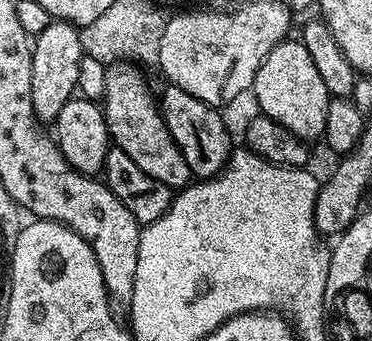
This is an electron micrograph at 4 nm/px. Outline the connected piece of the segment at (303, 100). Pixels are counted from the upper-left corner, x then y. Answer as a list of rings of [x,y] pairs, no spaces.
[[[287,40],[268,52],[264,64],[260,64],[260,72],[256,72],[253,94],[258,101],[257,109],[276,120],[276,124],[284,124],[288,132],[307,140],[322,138],[324,116],[328,116],[332,96],[324,88],[324,80],[320,80],[320,72],[316,72],[316,64],[312,64],[312,56],[308,56],[308,48],[300,40]]]

